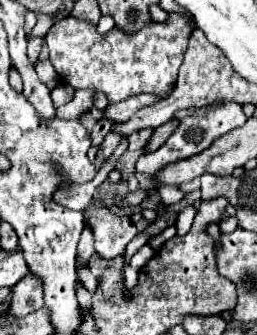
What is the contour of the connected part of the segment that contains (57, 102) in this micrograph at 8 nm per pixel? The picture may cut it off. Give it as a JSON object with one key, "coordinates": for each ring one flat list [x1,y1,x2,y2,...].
{"coordinates":[[58,83,54,89,52,89,52,101,54,101,54,107,60,107,62,103,68,103,70,99,74,97,74,89,66,83]]}

